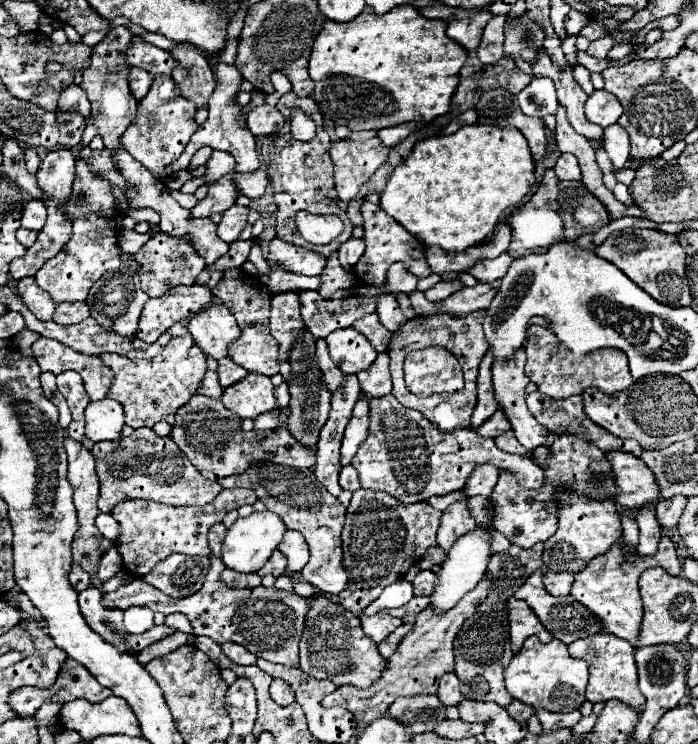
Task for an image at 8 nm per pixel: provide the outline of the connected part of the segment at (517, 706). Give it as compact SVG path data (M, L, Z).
M513 701L509 707L507 707L507 711L509 711L509 715L515 719L515 721L529 721L529 717L531 715L535 715L535 709L531 707L531 705L527 705L527 703L523 703L523 701Z

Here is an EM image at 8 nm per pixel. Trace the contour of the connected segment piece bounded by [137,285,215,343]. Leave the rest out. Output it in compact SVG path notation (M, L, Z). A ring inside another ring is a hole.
M205 285L175 287L159 299L149 299L141 311L137 337L145 343L155 343L173 323L189 319L213 305L213 291Z

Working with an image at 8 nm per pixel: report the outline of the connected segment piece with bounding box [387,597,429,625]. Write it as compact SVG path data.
M413 597L407 605L403 605L403 607L399 607L399 609L389 609L387 613L389 613L389 615L395 615L395 617L399 619L403 619L403 623L413 625L415 619L417 619L417 615L427 607L427 599L429 599L429 597Z

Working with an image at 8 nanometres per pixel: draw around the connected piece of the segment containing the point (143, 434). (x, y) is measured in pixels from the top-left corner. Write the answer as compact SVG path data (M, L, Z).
M147 427L135 429L133 435L121 437L119 441L99 441L93 445L91 453L97 461L97 475L101 483L101 497L97 505L103 513L109 513L119 501L133 497L177 507L203 507L223 489L219 483L197 473L171 437L157 437L155 431Z

